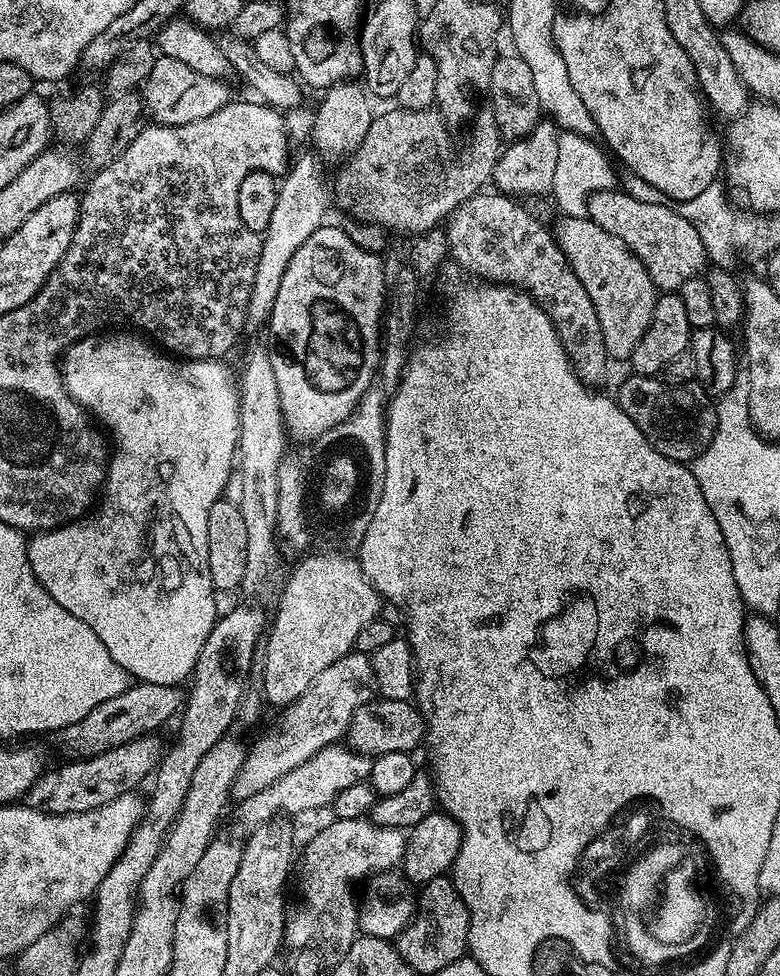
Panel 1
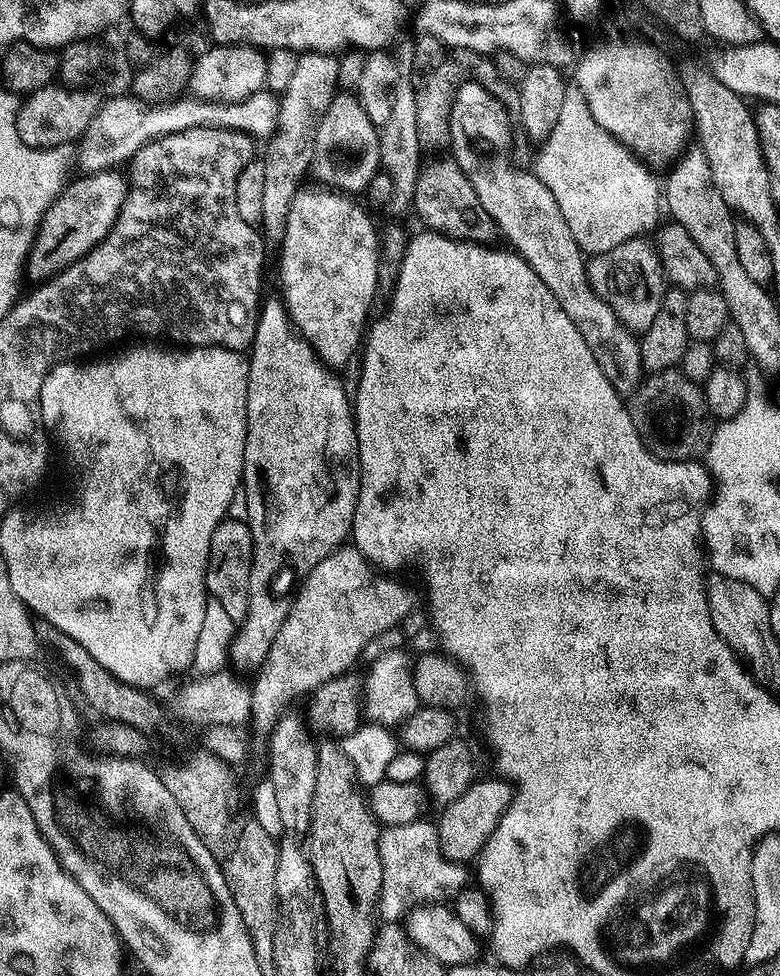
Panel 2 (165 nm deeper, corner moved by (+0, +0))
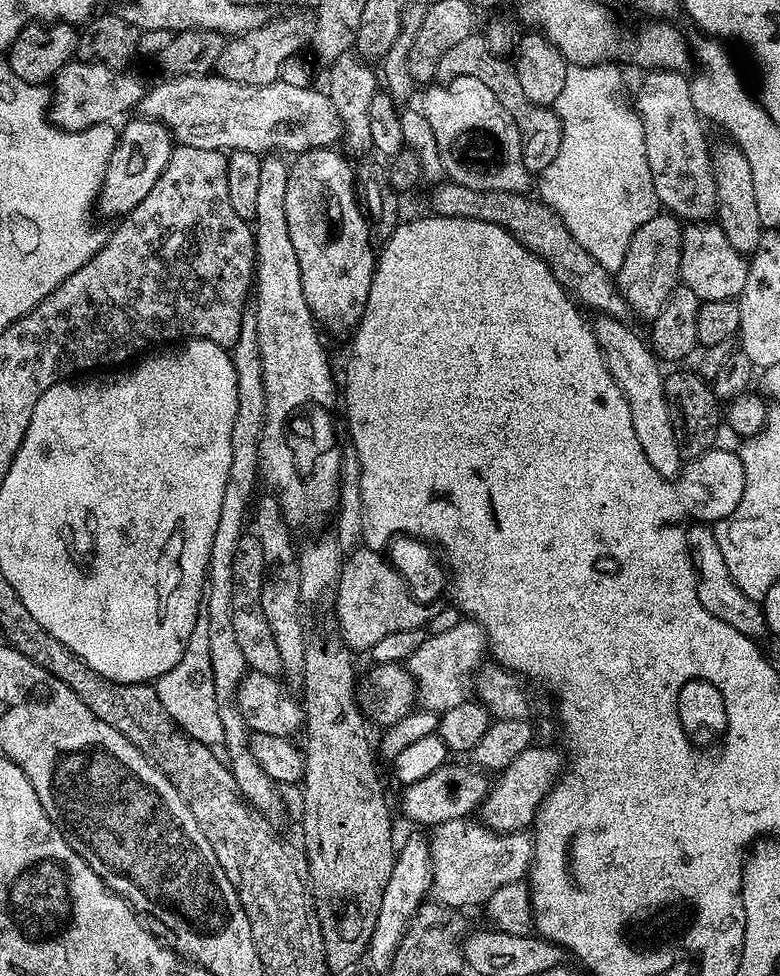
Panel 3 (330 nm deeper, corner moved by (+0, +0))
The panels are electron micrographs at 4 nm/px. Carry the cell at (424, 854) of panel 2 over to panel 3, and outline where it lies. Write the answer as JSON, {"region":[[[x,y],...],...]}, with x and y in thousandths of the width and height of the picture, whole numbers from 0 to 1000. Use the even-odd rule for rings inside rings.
{"region":[[[573,840],[553,849],[554,908],[551,918],[571,930],[599,931],[599,926],[624,927],[628,916],[650,906],[671,903],[682,887],[683,858],[676,851],[631,852],[619,843]]]}

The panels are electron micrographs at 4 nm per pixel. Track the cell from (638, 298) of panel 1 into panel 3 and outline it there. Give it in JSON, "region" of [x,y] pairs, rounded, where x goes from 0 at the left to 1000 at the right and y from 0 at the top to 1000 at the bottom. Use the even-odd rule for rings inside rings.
{"region":[[[844,219],[821,232],[813,244],[808,244],[803,264],[797,264],[797,273],[787,280],[787,286],[812,321],[838,326],[849,314],[854,314],[854,305],[859,305],[859,301],[872,291],[876,239],[873,226],[868,222]]]}

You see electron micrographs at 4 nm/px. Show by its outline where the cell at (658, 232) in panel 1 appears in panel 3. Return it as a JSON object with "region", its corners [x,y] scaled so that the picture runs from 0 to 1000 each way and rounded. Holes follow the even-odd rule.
{"region":[[[882,227],[876,231],[874,268],[872,269],[872,291],[890,297],[901,309],[910,307],[944,307],[956,293],[960,263],[936,252],[936,244],[918,227]]]}

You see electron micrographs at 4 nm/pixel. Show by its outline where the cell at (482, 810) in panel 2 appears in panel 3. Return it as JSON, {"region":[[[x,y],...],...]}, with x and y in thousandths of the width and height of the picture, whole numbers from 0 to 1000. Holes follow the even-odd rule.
{"region":[[[683,764],[669,768],[647,791],[635,796],[626,808],[626,816],[613,829],[614,839],[622,848],[631,852],[665,852],[676,849],[686,841],[687,832],[692,828],[697,815],[709,802],[708,790],[713,787],[713,779],[703,766]]]}

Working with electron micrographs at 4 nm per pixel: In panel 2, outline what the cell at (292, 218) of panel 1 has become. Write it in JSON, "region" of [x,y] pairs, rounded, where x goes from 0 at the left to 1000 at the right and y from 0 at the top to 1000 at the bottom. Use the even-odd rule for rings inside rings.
{"region":[[[433,96],[423,105],[405,134],[403,154],[405,161],[400,164],[399,179],[405,179],[415,188],[412,190],[426,195],[465,198],[474,191],[474,182],[488,175],[485,128],[469,121],[469,113],[464,113],[462,103],[451,96]]]}

